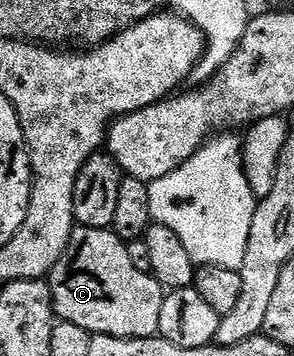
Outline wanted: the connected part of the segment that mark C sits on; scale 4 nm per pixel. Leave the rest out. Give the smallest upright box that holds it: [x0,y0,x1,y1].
[48,228,164,337]

